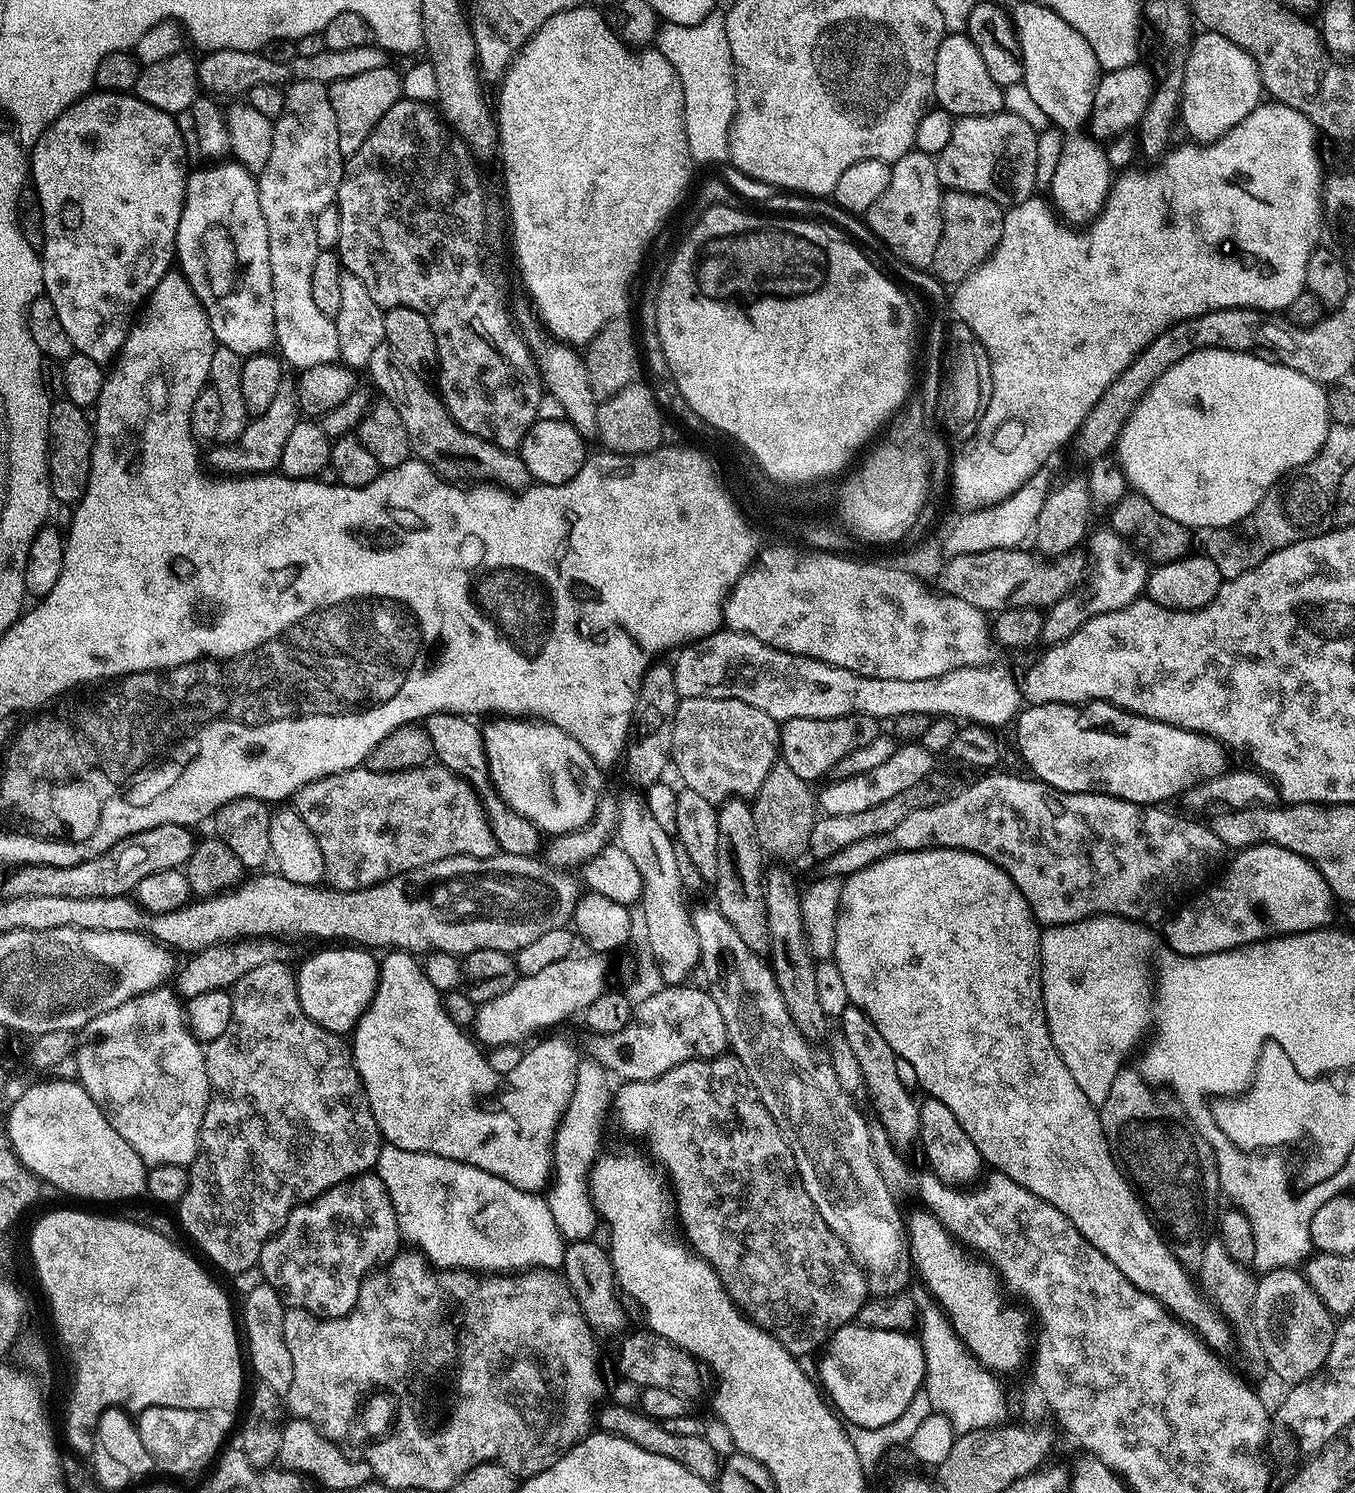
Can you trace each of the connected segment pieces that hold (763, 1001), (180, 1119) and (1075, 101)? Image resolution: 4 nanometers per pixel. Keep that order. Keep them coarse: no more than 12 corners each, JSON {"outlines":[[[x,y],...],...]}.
{"outlines":[[[695,909],[731,1051],[873,1297],[914,1276],[869,1121],[776,973]],[[161,986],[76,1036],[79,1084],[148,1166],[191,1165],[212,1087]],[[1042,2],[1011,5],[1022,83],[1064,132],[1089,123],[1096,49]]]}

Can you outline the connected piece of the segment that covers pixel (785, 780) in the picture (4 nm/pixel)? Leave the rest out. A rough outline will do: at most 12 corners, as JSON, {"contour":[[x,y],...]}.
{"contour":[[777,763],[753,799],[767,857],[810,850],[818,819],[806,780]]}

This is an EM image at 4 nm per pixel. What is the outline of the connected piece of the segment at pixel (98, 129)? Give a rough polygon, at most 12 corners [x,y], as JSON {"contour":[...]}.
{"contour":[[93,90],[36,139],[43,295],[107,365],[176,260],[173,113]]}

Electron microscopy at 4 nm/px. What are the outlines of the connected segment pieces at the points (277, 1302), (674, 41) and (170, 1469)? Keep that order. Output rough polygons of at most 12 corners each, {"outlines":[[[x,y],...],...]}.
{"outlines":[[[269,1284],[244,1296],[255,1379],[281,1398],[294,1382],[286,1305]],[[724,12],[661,23],[697,165],[728,160],[736,70]],[[146,1407],[139,1440],[170,1474],[208,1464],[228,1408]]]}

